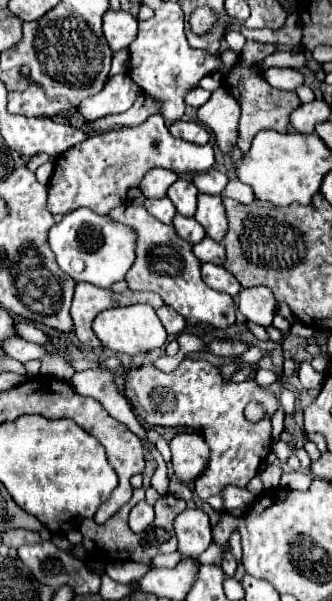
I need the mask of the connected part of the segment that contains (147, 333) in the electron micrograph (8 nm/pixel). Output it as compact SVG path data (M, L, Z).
M131 305L131 307L107 309L95 317L93 331L107 349L117 351L117 353L127 353L127 355L149 353L153 349L165 347L165 343L167 343L167 331L161 325L159 317L155 315L155 309L149 305Z

